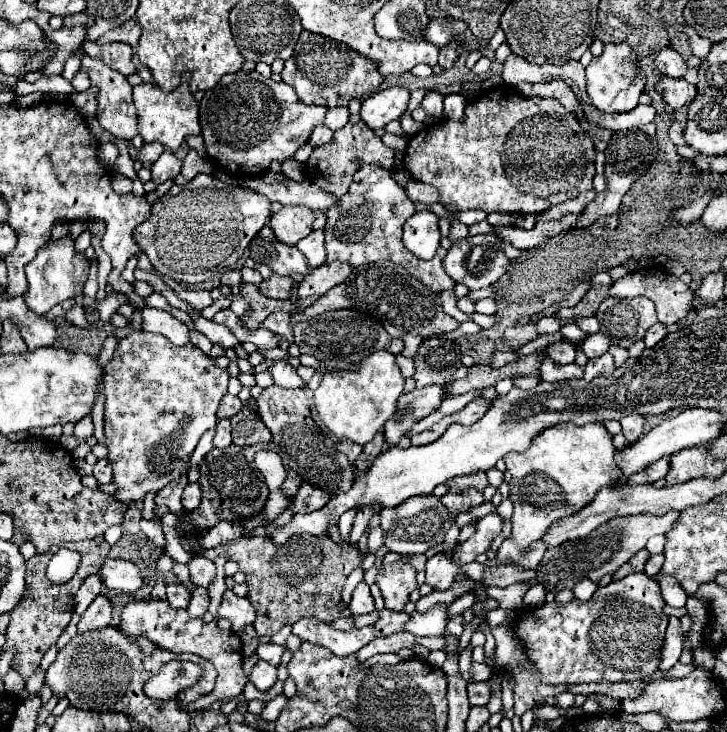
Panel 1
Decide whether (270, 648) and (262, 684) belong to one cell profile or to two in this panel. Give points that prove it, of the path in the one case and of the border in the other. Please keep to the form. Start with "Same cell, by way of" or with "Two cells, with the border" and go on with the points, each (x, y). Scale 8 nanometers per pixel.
Two cells, with the border (261, 660), (265, 660), (265, 662), (268, 662), (269, 664), (272, 664), (273, 666), (277, 667)

